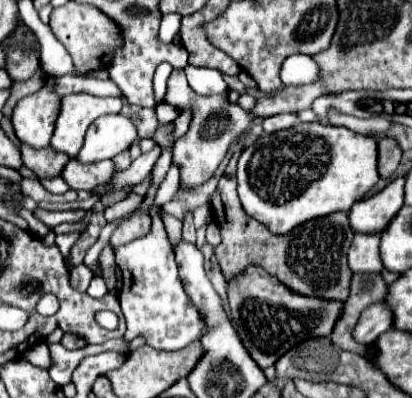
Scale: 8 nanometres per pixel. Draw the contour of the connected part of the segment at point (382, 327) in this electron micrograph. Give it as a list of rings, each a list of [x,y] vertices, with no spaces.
[[[380,301],[380,303],[370,305],[360,315],[360,319],[352,331],[352,337],[360,345],[372,345],[378,339],[378,335],[382,335],[390,327],[392,327],[392,313],[390,313],[388,305],[384,305],[384,301]]]

